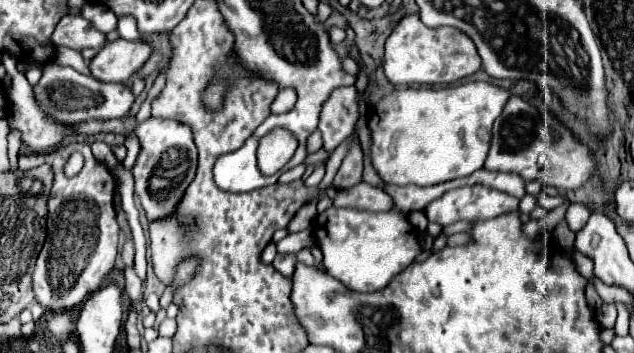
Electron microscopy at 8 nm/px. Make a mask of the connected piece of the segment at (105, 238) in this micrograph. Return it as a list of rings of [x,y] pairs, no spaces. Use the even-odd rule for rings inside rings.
[[[69,143],[49,153],[21,153],[19,167],[51,165],[53,187],[47,201],[47,237],[37,257],[33,273],[35,301],[53,313],[73,311],[93,291],[99,289],[101,281],[111,273],[119,247],[119,225],[115,219],[115,175],[99,163],[87,143]],[[73,151],[81,151],[85,165],[75,177],[63,175],[63,165]]]

